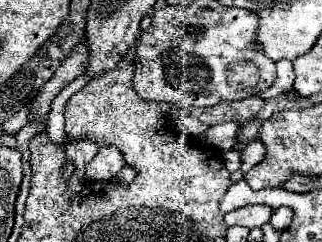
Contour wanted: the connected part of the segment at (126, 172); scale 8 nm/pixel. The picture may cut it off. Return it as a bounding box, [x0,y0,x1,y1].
[115,166,137,186]

